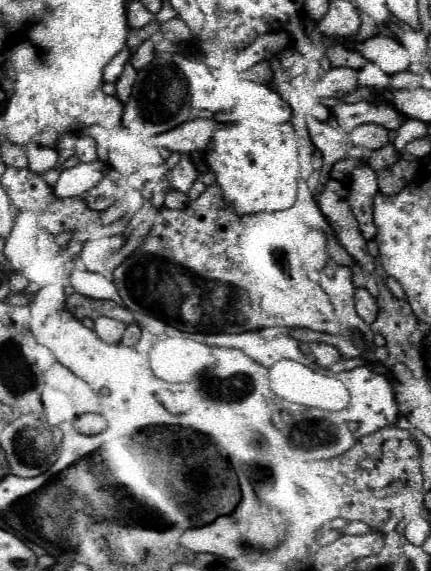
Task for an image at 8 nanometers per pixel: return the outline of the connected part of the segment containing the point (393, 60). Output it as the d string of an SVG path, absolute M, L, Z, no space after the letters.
M374 36L364 42L348 42L348 46L356 46L360 54L364 54L366 60L378 64L386 74L396 74L408 68L408 54L406 48L396 40L388 36Z

